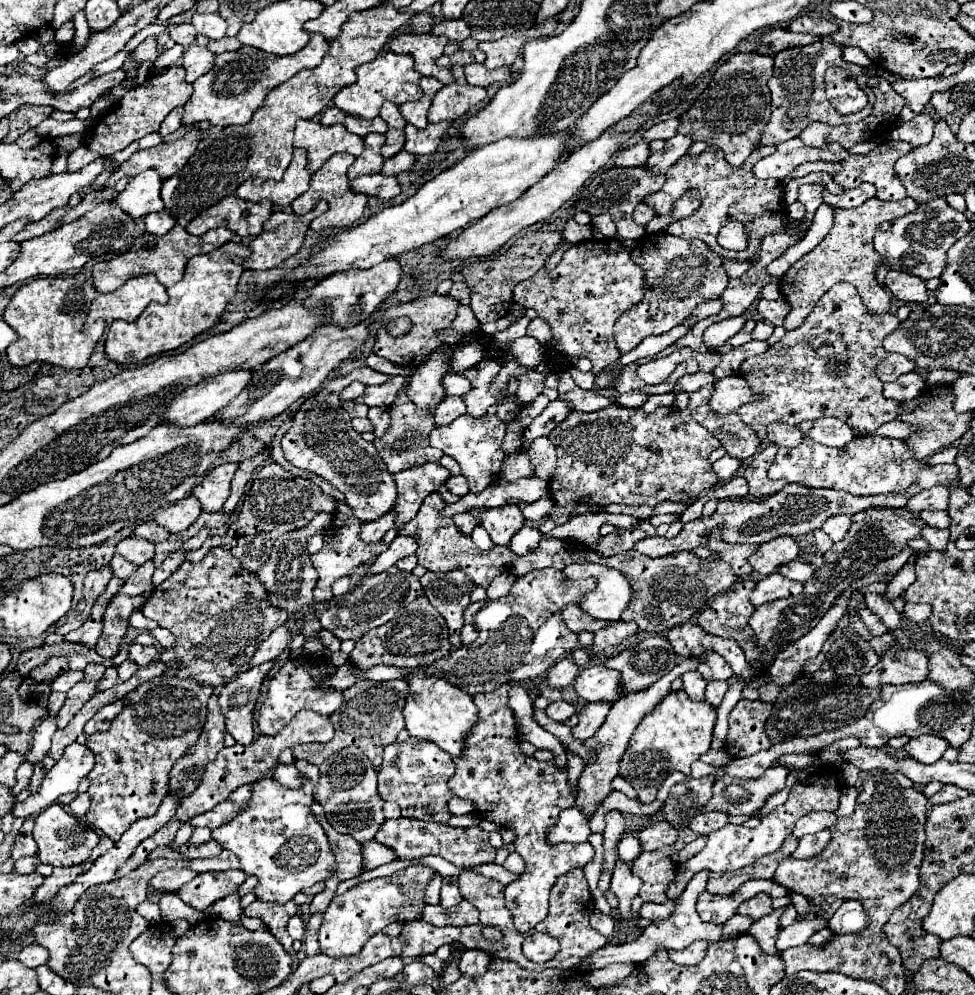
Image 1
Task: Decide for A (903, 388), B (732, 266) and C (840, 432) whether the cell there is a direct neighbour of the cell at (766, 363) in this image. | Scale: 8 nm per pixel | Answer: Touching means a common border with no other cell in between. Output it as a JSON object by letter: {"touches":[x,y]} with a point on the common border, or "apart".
{"A":{"touches":[888,397]},"B":"apart","C":{"touches":[839,419]}}

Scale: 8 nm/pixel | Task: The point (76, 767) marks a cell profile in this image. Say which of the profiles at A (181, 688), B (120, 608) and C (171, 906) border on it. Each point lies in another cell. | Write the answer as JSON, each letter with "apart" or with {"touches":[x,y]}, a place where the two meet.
{"A":{"touches":[94,758]},"B":"apart","C":"apart"}

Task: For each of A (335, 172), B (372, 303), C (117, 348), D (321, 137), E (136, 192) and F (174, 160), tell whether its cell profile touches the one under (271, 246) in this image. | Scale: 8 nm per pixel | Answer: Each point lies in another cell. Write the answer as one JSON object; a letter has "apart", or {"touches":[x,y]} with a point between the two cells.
{"A":{"touches":[313,208]},"B":"apart","C":{"touches":[237,262]},"D":"apart","E":"apart","F":"apart"}

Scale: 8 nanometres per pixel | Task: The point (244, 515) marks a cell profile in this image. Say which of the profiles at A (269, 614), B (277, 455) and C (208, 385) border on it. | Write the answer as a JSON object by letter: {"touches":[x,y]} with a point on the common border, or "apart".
{"A":{"touches":[230,552]},"B":{"touches":[276,462]},"C":"apart"}

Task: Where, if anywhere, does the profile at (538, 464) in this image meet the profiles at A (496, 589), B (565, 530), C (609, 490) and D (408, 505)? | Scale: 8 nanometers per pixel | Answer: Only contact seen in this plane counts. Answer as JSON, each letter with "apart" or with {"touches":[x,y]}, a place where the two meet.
{"A":"apart","B":"apart","C":{"touches":[555,455]},"D":"apart"}

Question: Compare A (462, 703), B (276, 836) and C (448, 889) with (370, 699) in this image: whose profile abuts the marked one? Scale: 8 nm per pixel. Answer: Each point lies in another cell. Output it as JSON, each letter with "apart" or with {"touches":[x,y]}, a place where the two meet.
{"A":{"touches":[404,703]},"B":{"touches":[308,761]},"C":"apart"}

